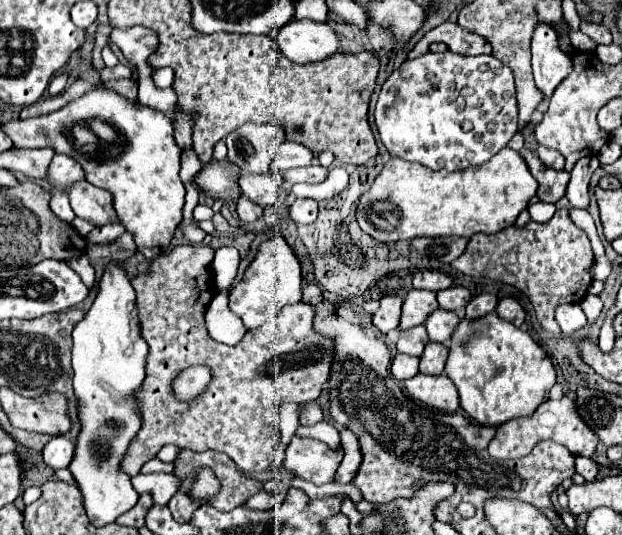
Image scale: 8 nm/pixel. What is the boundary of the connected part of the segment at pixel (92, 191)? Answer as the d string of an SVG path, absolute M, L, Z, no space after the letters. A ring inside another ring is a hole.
M86 180L73 184L67 191L67 197L75 215L95 223L97 227L117 219L113 211L113 195Z

